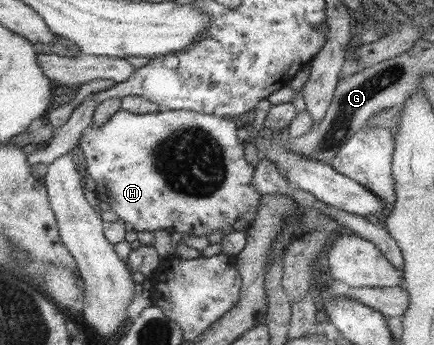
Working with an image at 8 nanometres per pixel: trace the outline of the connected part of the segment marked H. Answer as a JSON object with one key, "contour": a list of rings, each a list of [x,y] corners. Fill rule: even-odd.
{"contour":[[[175,110],[164,112],[153,112],[136,115],[127,111],[116,111],[110,119],[99,126],[88,124],[82,135],[79,137],[77,148],[81,154],[86,173],[95,181],[94,195],[99,201],[104,201],[110,209],[119,217],[122,222],[130,223],[134,231],[156,231],[166,229],[168,232],[189,233],[192,237],[208,235],[211,231],[220,231],[223,235],[231,231],[243,231],[250,227],[255,219],[259,207],[259,193],[251,186],[252,165],[246,163],[242,155],[242,145],[236,137],[236,127],[232,121],[226,121],[222,117],[215,117],[214,114],[195,113],[191,110]]]}

